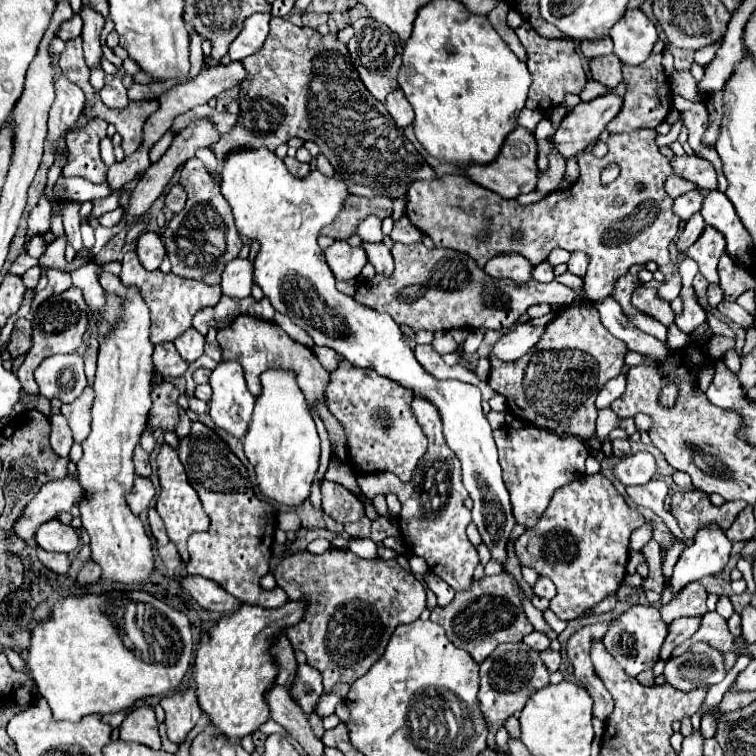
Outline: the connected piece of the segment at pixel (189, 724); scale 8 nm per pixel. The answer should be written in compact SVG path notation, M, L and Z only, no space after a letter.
M193 688L177 690L171 696L161 698L159 704L165 710L165 724L167 724L169 740L181 744L201 716L195 690Z

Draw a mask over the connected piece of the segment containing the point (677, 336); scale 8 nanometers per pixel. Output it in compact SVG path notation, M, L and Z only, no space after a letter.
M671 324L671 326L669 326L669 336L667 336L667 346L675 352L675 350L685 348L687 342L691 342L691 338L685 336L685 332L681 332L681 330L677 328L677 324Z

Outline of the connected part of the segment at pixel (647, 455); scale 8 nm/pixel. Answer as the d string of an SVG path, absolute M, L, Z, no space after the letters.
M647 450L635 452L625 456L617 466L615 466L615 476L625 484L625 486L637 486L637 484L647 484L653 480L657 472L655 456Z

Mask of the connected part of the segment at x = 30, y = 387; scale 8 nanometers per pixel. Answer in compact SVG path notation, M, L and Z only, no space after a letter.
M69 288L61 296L55 296L43 302L39 310L35 312L35 316L31 318L31 322L33 322L33 346L27 352L25 362L15 372L25 392L37 392L37 383L33 373L43 358L53 356L53 354L71 354L83 344L83 334L87 330L87 304L83 300L81 290Z

